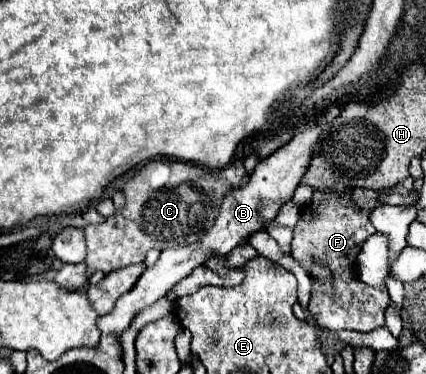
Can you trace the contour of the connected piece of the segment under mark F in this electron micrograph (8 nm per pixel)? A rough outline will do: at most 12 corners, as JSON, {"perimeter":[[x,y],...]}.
{"perimeter":[[315,190],[291,254],[323,328],[385,324],[387,288],[355,272],[377,192]]}

